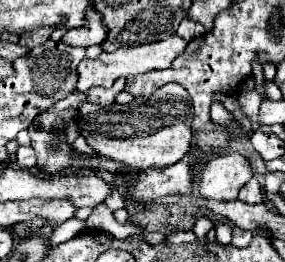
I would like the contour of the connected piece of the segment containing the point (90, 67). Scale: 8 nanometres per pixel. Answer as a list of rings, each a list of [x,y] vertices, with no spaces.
[[[175,34],[175,36],[167,38],[167,40],[153,42],[153,44],[145,44],[145,46],[137,46],[137,48],[123,48],[123,50],[115,50],[111,54],[103,52],[101,56],[97,56],[93,60],[91,58],[83,58],[81,64],[77,66],[77,74],[79,74],[77,90],[79,92],[87,92],[93,86],[109,88],[109,86],[113,86],[113,82],[117,78],[129,78],[129,76],[143,74],[143,72],[149,72],[149,70],[169,68],[169,64],[185,50],[185,46],[187,46],[187,42],[181,36]]]

